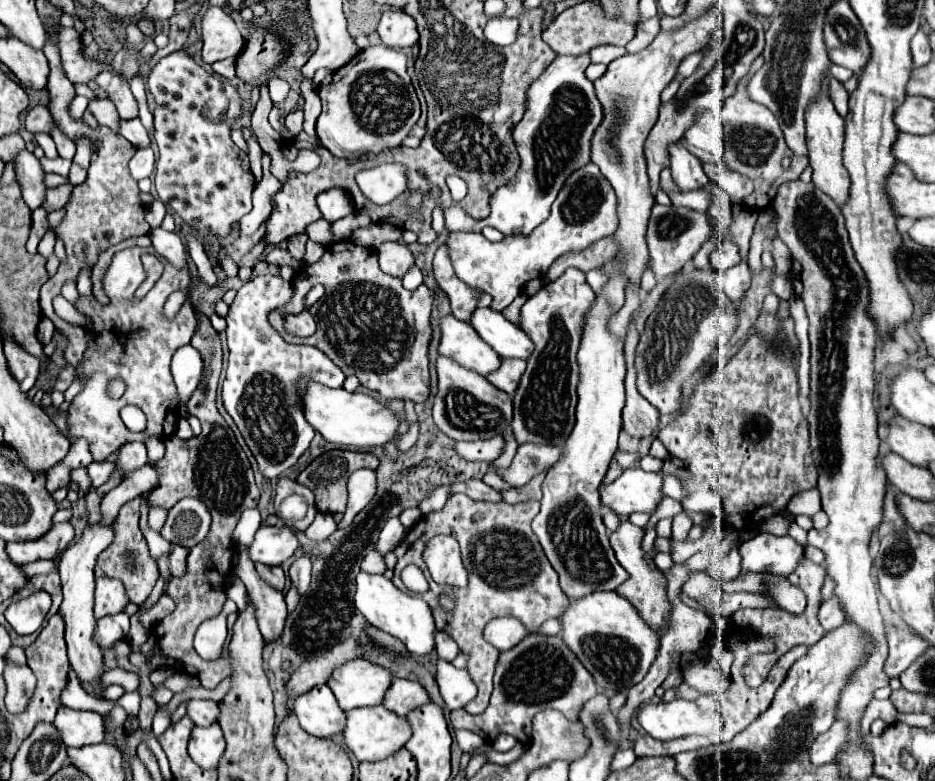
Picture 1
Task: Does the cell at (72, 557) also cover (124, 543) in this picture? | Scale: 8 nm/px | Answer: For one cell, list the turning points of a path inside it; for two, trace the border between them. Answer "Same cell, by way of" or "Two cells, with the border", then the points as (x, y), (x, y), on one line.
Two cells, with the border (97, 580), (94, 574), (97, 558), (100, 555), (100, 553), (102, 553), (102, 551), (107, 549), (114, 542), (115, 539), (115, 533), (112, 523)

